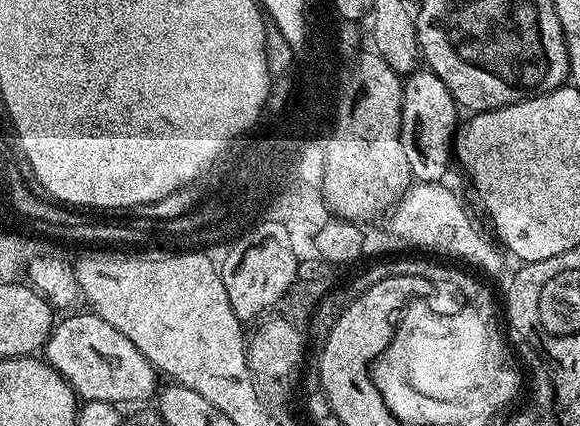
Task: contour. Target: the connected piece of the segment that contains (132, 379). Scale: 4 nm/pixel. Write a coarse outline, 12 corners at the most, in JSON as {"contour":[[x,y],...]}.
{"contour":[[99,315],[68,316],[46,362],[83,400],[153,396],[144,353]]}

